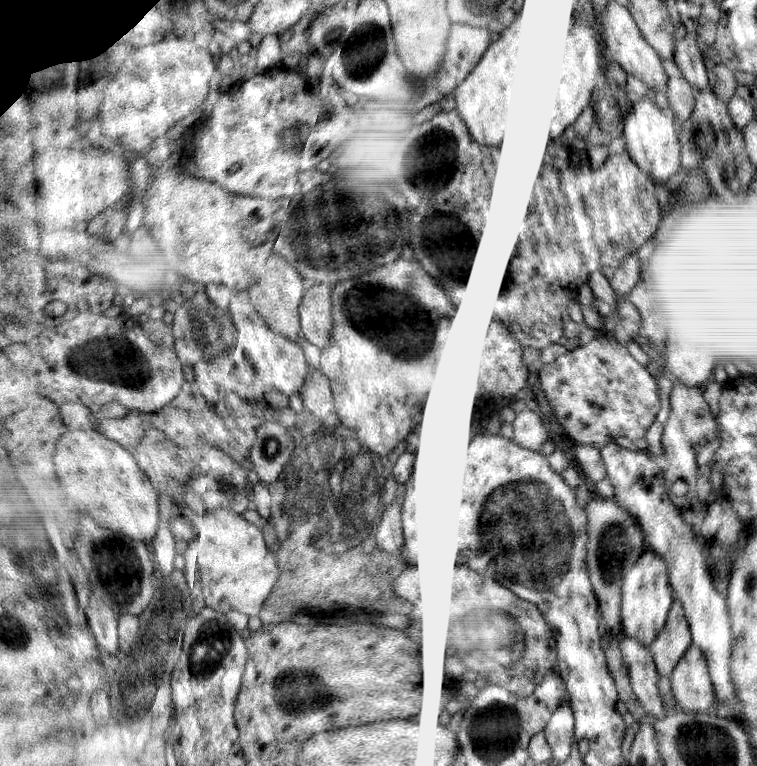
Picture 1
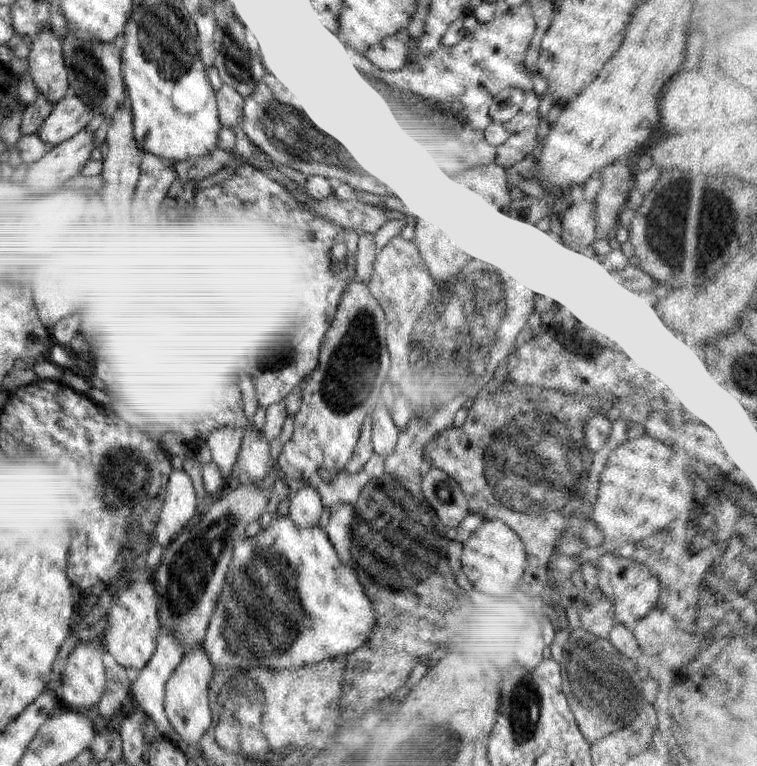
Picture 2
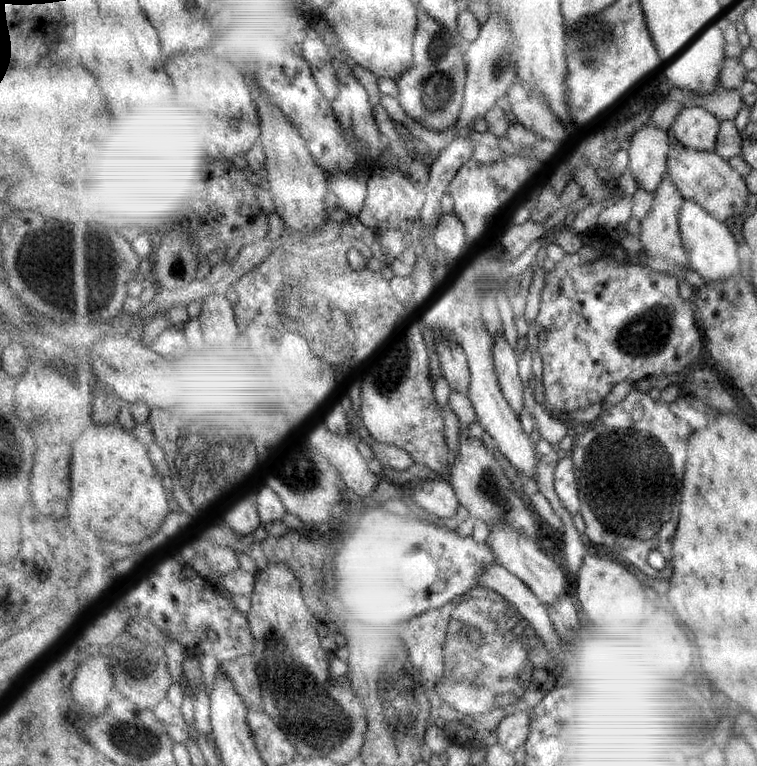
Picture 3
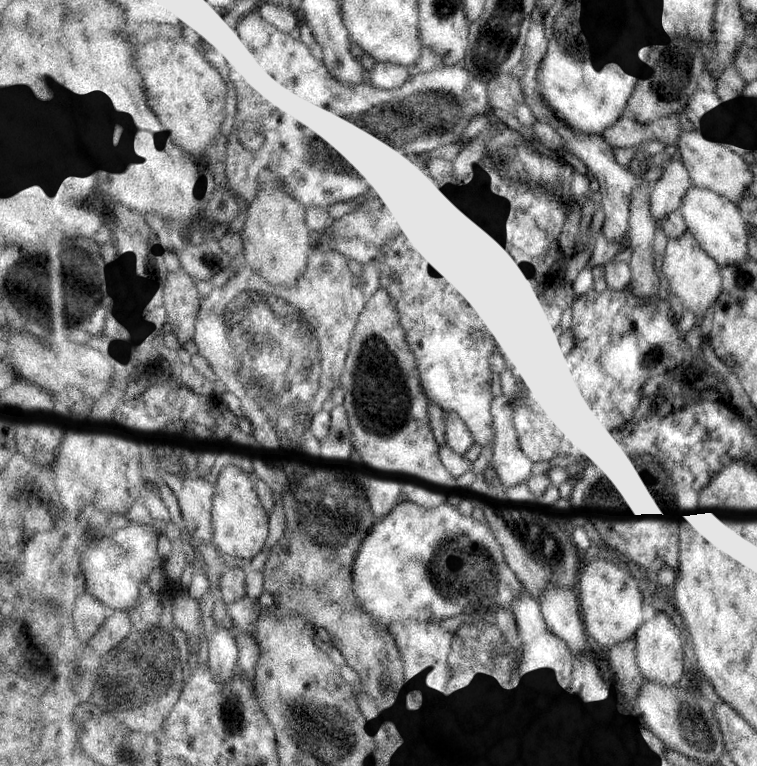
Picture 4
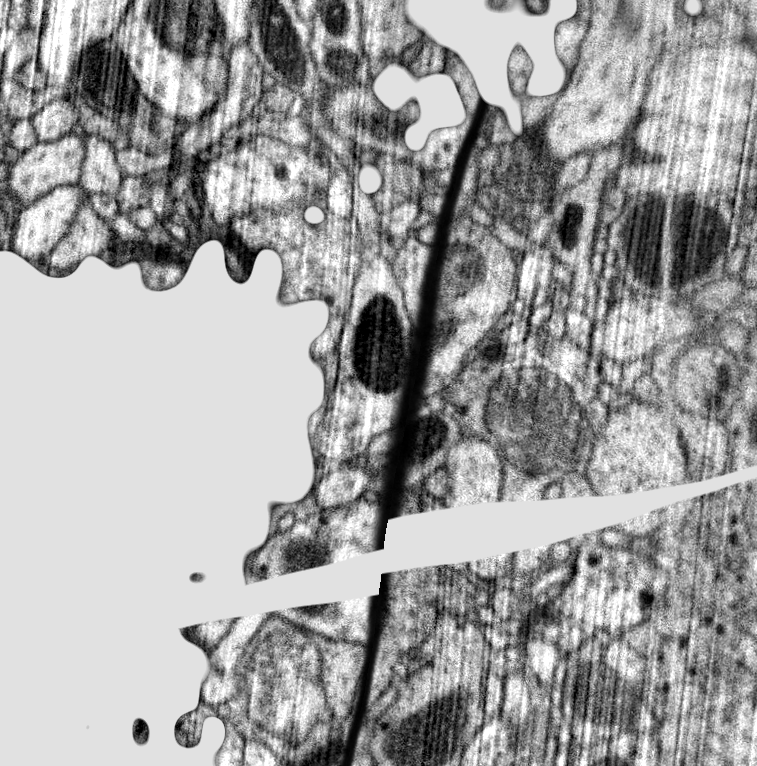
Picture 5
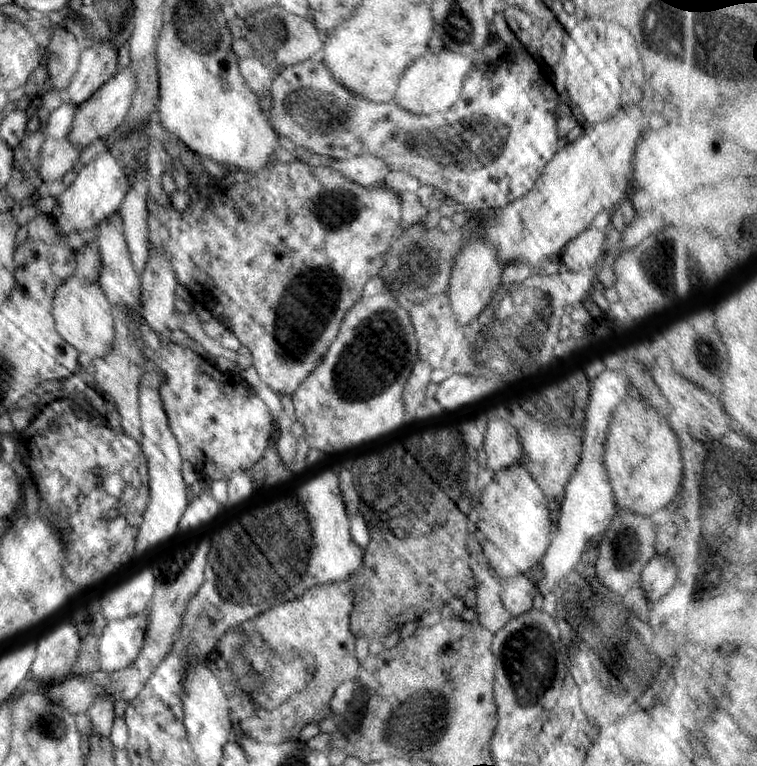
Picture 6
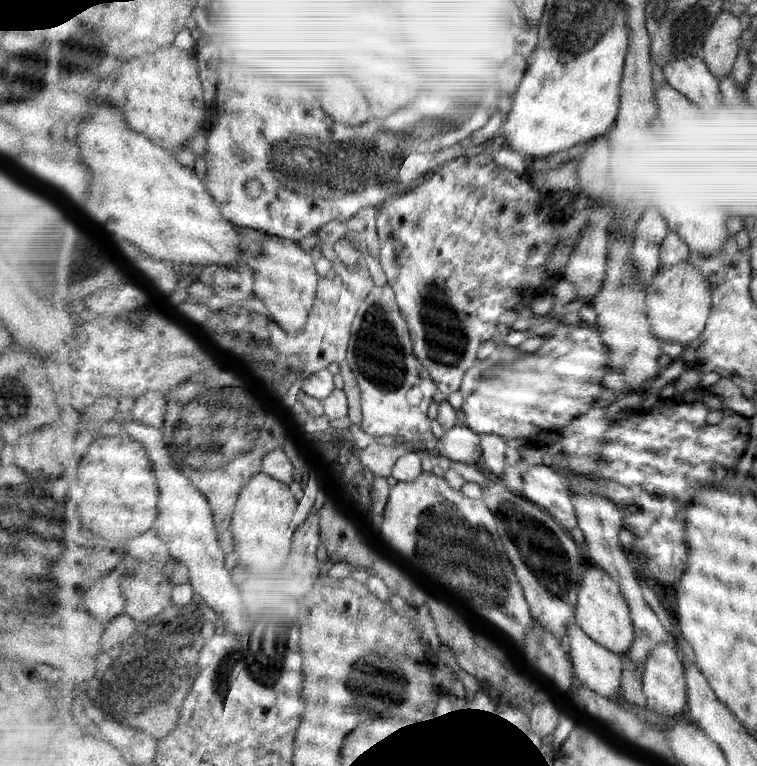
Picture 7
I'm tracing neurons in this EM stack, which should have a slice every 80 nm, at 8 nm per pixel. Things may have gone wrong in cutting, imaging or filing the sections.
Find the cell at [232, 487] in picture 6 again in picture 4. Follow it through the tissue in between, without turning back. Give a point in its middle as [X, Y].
[514, 466]

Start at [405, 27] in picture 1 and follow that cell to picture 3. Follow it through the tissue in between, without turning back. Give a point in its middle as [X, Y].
[375, 18]

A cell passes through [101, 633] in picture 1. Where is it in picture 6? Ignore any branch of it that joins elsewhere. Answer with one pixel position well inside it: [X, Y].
[656, 578]

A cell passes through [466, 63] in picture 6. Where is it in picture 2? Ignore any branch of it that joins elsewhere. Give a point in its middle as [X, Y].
[392, 52]

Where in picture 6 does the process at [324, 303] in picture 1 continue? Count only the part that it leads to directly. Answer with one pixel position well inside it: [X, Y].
[413, 388]

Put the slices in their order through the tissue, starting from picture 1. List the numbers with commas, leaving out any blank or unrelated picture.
1, 6, 7, 2, 4, 5, 3

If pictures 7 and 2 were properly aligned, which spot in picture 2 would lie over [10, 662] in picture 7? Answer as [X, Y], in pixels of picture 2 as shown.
[717, 666]

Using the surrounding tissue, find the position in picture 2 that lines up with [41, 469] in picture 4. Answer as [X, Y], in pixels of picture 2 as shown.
[714, 492]

